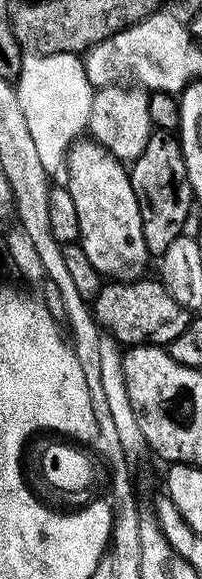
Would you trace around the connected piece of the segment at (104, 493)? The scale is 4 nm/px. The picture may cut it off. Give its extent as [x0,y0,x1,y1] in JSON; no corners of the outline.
[22,428,112,519]

